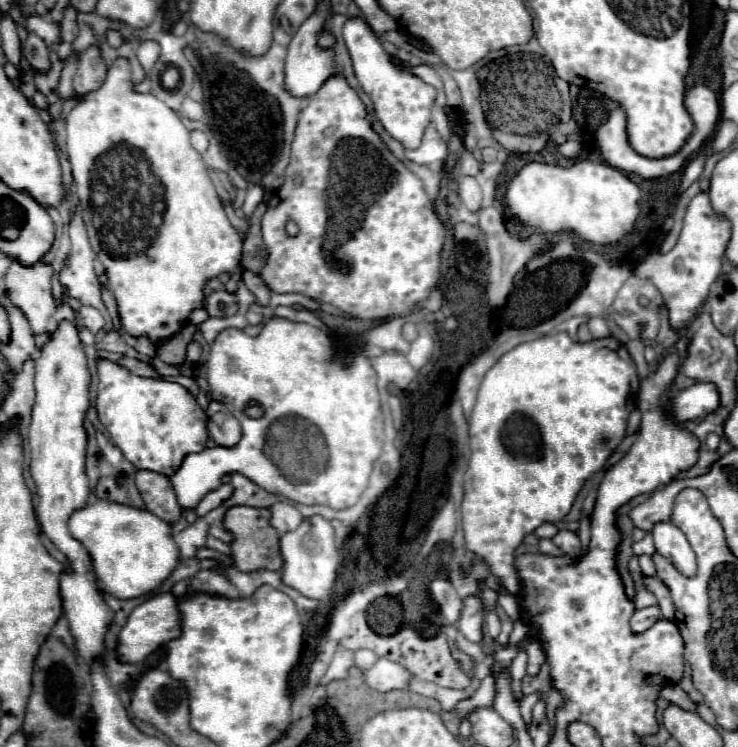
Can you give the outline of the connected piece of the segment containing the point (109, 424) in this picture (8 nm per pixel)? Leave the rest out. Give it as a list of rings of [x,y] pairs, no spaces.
[[[97,360],[97,370],[99,420],[107,428],[113,444],[135,468],[173,476],[187,454],[207,448],[205,412],[181,384],[161,378],[141,378],[109,360]]]

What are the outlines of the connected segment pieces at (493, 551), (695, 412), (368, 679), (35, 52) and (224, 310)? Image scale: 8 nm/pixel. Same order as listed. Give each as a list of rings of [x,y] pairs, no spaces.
[[[557,332],[557,334],[541,336],[537,340],[523,342],[519,346],[515,346],[513,350],[505,352],[497,360],[497,364],[487,370],[487,374],[485,374],[485,378],[481,382],[479,394],[477,394],[477,404],[475,404],[471,420],[469,420],[469,450],[471,450],[471,456],[469,456],[469,464],[467,464],[467,472],[465,472],[465,482],[463,482],[461,516],[463,516],[465,548],[469,552],[477,554],[489,566],[491,574],[497,578],[497,584],[501,588],[505,588],[509,594],[519,594],[519,590],[521,590],[521,578],[519,578],[519,572],[515,568],[515,550],[519,548],[523,538],[527,534],[533,534],[541,524],[545,524],[545,522],[559,524],[569,514],[569,510],[571,510],[579,490],[583,488],[583,484],[595,472],[599,472],[605,466],[607,458],[613,454],[613,450],[623,440],[625,428],[627,428],[627,418],[635,410],[633,404],[637,402],[637,392],[639,392],[639,378],[637,378],[635,362],[631,360],[625,344],[621,344],[613,336],[591,340],[591,342],[575,342],[567,332]]]
[[[695,382],[669,400],[669,412],[677,422],[703,418],[719,406],[719,390],[713,382]]]
[[[379,658],[369,670],[363,672],[363,676],[365,676],[365,684],[377,692],[403,690],[411,680],[411,674],[405,674],[403,666],[397,666],[387,658]]]
[[[29,34],[23,42],[23,56],[29,60],[29,64],[35,70],[47,70],[49,68],[49,48],[37,34]]]
[[[217,290],[205,300],[205,310],[209,312],[209,316],[233,316],[237,312],[237,296],[225,290]]]

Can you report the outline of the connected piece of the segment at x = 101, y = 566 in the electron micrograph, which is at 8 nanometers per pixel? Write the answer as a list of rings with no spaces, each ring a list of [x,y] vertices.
[[[95,500],[79,510],[75,510],[69,518],[69,532],[75,540],[79,540],[85,550],[89,552],[93,560],[93,574],[97,578],[97,584],[103,592],[115,596],[115,598],[139,598],[147,592],[159,588],[169,574],[179,564],[179,550],[171,536],[171,524],[157,518],[149,510],[141,510],[129,504],[119,504],[111,500]]]

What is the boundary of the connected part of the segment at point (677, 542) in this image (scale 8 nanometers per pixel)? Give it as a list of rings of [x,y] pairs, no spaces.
[[[659,522],[651,530],[655,548],[661,556],[665,556],[681,574],[693,576],[697,572],[697,560],[693,548],[689,546],[685,534],[677,530],[671,522]]]

